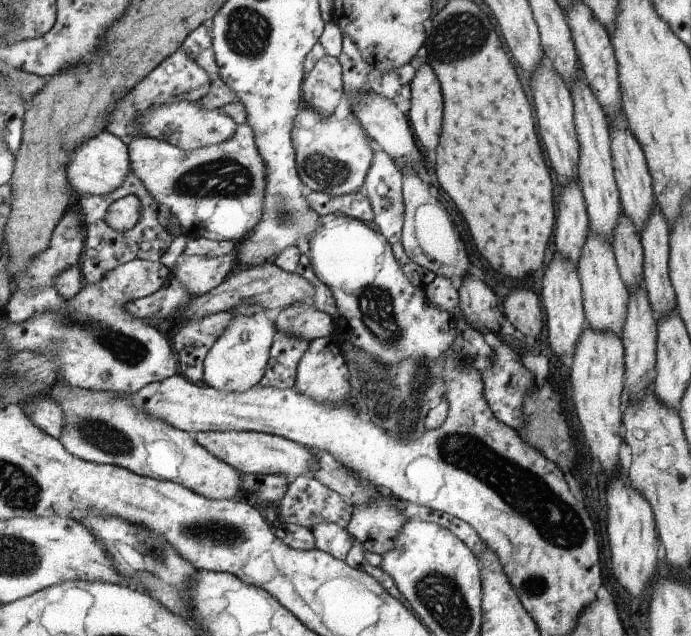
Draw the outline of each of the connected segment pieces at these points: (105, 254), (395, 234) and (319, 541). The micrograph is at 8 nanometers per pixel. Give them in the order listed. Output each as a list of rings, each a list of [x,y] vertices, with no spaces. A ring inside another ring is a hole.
[[[132,170],[127,174],[126,180],[118,189],[103,195],[85,196],[80,194],[77,204],[80,205],[79,212],[85,234],[85,249],[83,250],[80,265],[83,266],[84,278],[87,278],[90,284],[100,282],[111,270],[134,259],[160,260],[174,239],[174,235],[170,233],[170,230],[162,227],[156,219],[158,206],[150,192],[148,192],[147,186]],[[128,195],[134,195],[140,199],[142,210],[139,221],[128,231],[114,230],[105,221],[108,207],[114,201]]]
[[[380,146],[375,147],[374,164],[372,164],[370,172],[368,172],[368,177],[366,178],[363,189],[370,199],[375,214],[372,225],[387,238],[389,243],[391,243],[395,257],[400,264],[404,266],[404,272],[406,272],[413,284],[417,287],[426,287],[427,284],[436,277],[435,274],[424,267],[418,266],[415,262],[412,262],[412,260],[408,258],[402,244],[402,231],[405,215],[402,192],[403,174],[400,168],[398,168],[398,164],[396,164],[395,160],[389,154],[386,154],[384,148],[381,148]]]
[[[320,523],[315,526],[313,534],[316,549],[326,551],[343,561],[354,545],[354,538],[350,532],[336,523]]]

